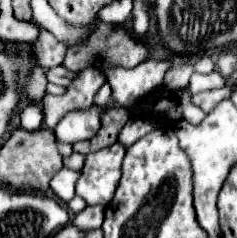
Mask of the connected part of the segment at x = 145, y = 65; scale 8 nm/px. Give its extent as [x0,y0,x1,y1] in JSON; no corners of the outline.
[104,60,170,106]

